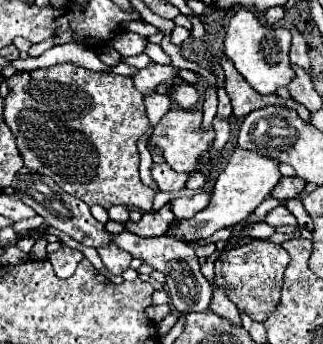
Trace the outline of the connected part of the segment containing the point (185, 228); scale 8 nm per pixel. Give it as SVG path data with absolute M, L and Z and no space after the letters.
M237 147L233 151L227 167L223 169L223 173L217 177L217 183L213 187L211 205L207 209L203 209L201 213L197 213L195 217L187 219L187 221L173 221L167 229L167 235L177 239L177 241L197 243L199 239L209 239L219 229L239 225L241 221L247 219L249 213L255 211L255 207L271 193L271 189L281 179L281 173L279 173L277 165L279 163L275 159L261 157L257 153L251 153L251 151L245 151L245 149Z

